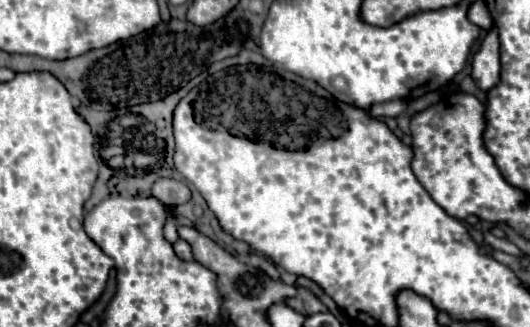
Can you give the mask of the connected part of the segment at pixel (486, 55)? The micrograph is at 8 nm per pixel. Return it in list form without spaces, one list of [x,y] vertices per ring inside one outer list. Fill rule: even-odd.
[[[493,28],[483,38],[481,50],[473,58],[473,72],[471,72],[479,90],[489,92],[501,82],[501,62],[499,62],[499,38],[497,30]]]

